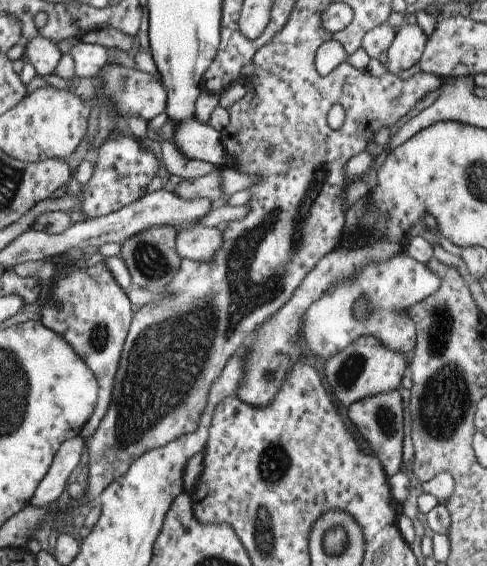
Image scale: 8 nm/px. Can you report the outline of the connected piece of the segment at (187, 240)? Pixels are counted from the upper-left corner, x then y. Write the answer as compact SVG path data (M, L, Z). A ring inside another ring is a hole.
M196 224L189 229L177 230L175 234L175 251L181 259L206 262L214 256L222 241L222 233L215 226Z

